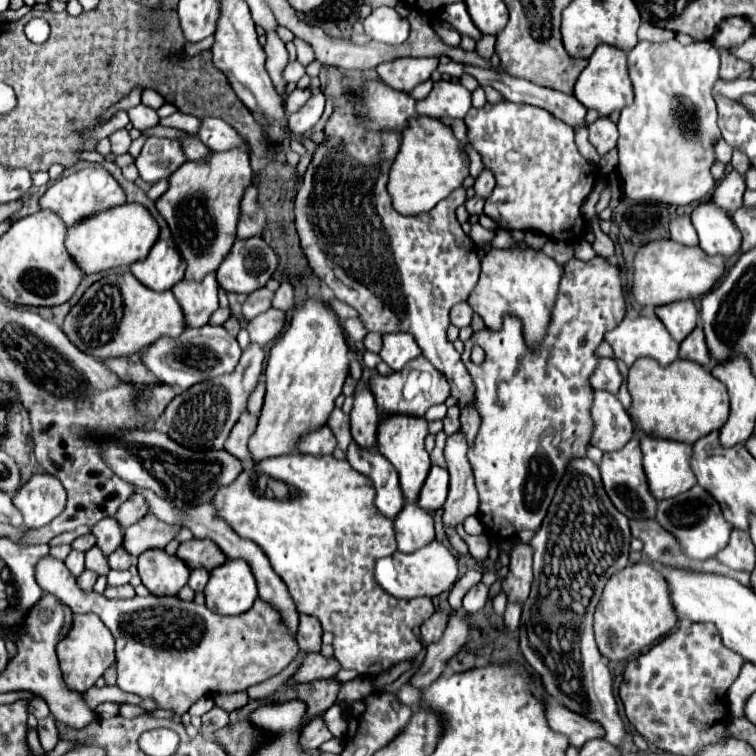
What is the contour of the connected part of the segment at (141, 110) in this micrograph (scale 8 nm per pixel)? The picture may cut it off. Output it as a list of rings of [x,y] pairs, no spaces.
[[[142,103],[138,107],[134,107],[134,109],[130,109],[128,117],[130,117],[130,123],[134,125],[134,129],[138,129],[138,131],[154,127],[160,121],[158,115],[156,115],[156,111],[150,109],[150,107],[146,107],[146,105],[142,105]]]

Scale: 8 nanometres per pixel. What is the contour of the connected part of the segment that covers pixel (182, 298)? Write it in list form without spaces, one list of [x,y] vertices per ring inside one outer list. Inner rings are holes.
[[[208,273],[200,283],[182,279],[172,287],[188,327],[200,327],[208,323],[208,317],[218,309],[218,281],[216,273]]]

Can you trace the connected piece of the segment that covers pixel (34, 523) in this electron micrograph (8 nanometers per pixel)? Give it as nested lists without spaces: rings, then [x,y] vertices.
[[[34,475],[18,489],[12,503],[22,513],[26,527],[40,529],[64,511],[66,491],[56,477]]]

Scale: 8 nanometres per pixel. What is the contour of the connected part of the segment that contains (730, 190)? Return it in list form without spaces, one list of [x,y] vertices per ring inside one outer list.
[[[732,169],[716,185],[712,201],[730,215],[730,213],[736,213],[736,209],[744,205],[744,199],[742,199],[744,191],[746,191],[744,177]]]

